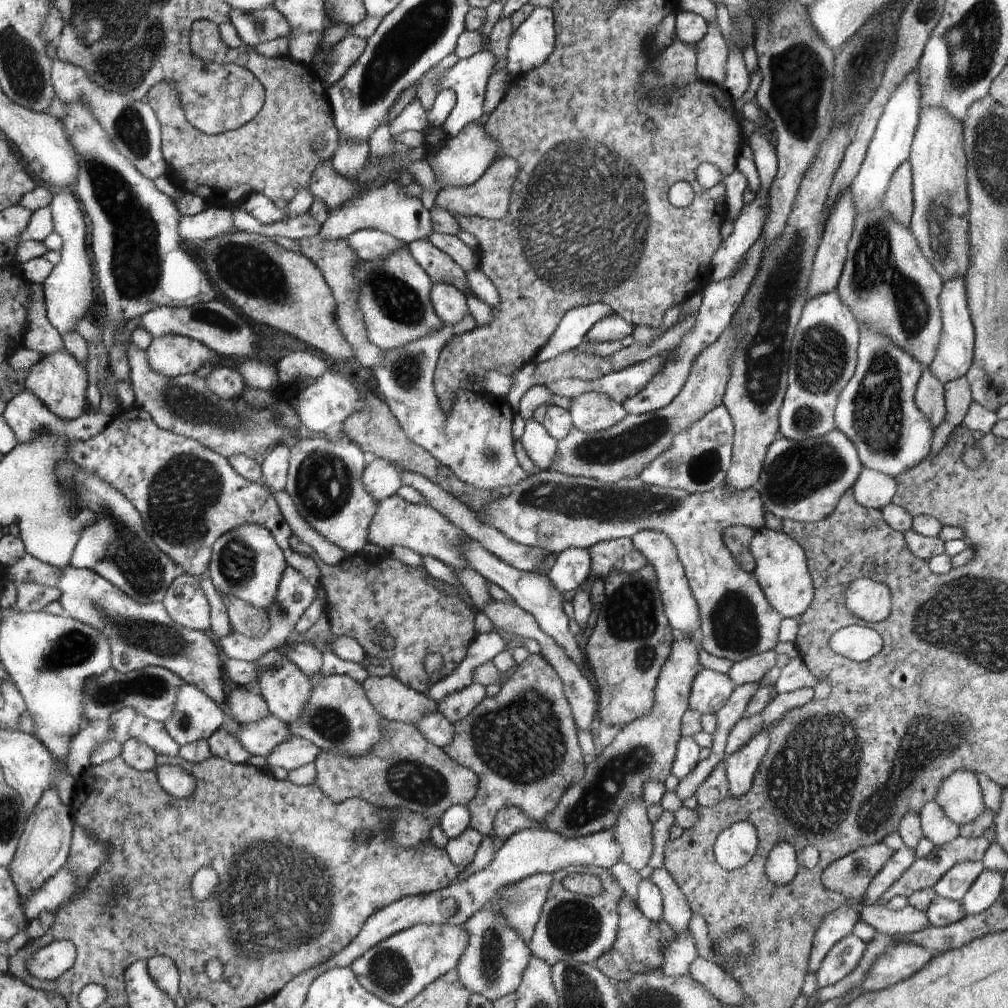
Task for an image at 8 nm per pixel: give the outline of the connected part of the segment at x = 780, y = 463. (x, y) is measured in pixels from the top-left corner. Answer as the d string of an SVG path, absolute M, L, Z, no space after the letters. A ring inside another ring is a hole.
M836 427L820 438L800 442L778 437L768 447L756 487L764 510L772 516L799 523L816 522L832 514L838 501L856 484L862 468L854 444Z

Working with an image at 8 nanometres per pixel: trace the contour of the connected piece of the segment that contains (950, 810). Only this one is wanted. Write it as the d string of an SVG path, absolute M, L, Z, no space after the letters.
M964 768L942 780L934 802L958 826L974 822L987 808L976 773Z

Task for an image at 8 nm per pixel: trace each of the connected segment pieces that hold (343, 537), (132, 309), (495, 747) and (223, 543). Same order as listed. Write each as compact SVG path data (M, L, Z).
M321 434L289 445L285 491L294 500L298 514L312 529L349 556L358 554L367 545L368 527L378 510L379 502L366 492L362 482L365 468L363 451L353 441L333 443Z
M69 101L66 106L67 114L60 122L78 158L74 196L92 222L90 266L104 304L106 322L101 332L109 351L114 334L124 322L158 307L188 307L215 301L217 290L193 250L178 236L182 214L176 204L114 148L90 108Z
M540 652L531 654L518 663L514 674L501 685L496 695L484 698L482 704L478 704L478 708L470 712L470 716L453 726L454 740L443 749L452 760L478 775L476 796L467 807L470 812L470 827L484 837L492 832L494 818L502 808L514 806L522 810L530 820L542 822L560 804L564 792L574 782L580 782L584 778L586 764L579 745L577 724L564 692L564 683Z
M243 524L225 532L212 546L212 558L208 564L214 588L218 594L228 594L244 600L246 604L260 608L268 614L270 604L276 598L278 584L286 570L284 553L270 530L258 524Z

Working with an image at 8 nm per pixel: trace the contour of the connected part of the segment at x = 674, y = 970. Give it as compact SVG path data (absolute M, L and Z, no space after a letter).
M689 931L676 937L672 942L666 942L662 950L662 972L669 977L689 976L690 964L700 958L694 938Z

